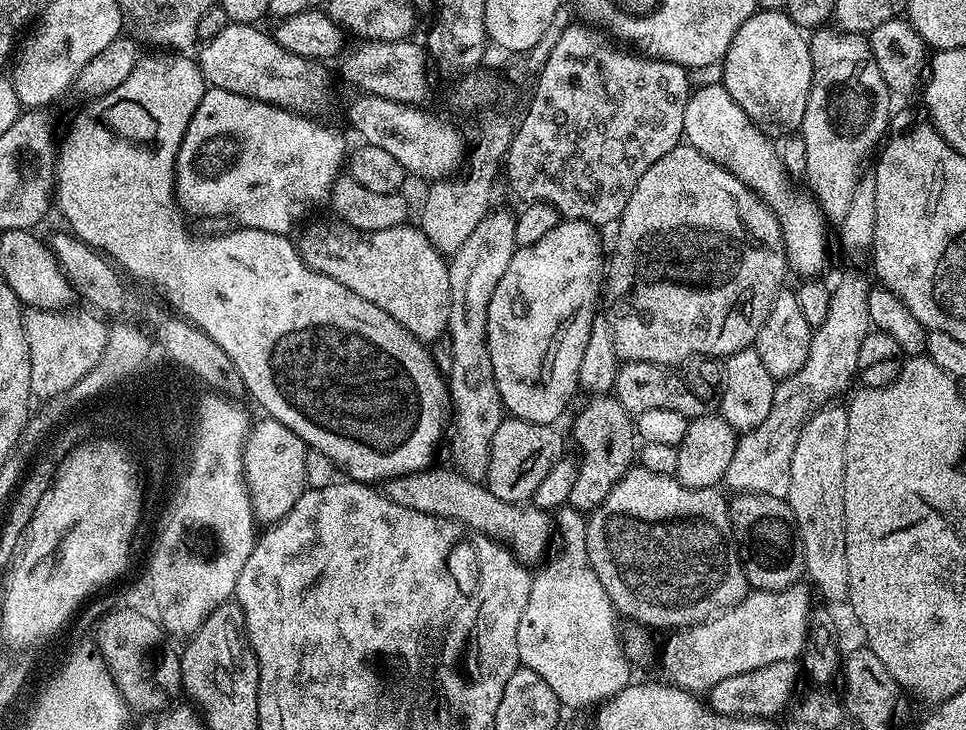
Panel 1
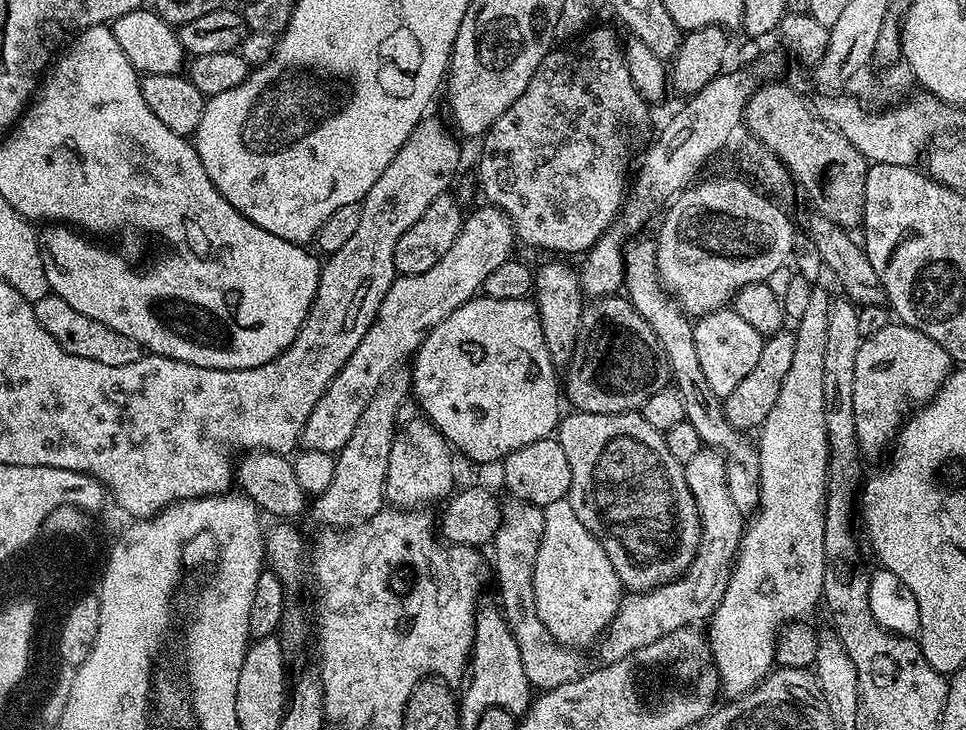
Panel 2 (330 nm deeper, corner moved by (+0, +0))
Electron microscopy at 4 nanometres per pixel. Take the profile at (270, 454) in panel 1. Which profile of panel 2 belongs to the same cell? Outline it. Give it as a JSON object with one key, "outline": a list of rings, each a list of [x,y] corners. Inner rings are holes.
{"outline":[[[483,206],[470,211],[464,217],[464,225],[460,227],[458,238],[454,238],[454,246],[430,266],[430,270],[422,270],[422,274],[409,276],[397,275],[396,280],[386,290],[386,298],[382,298],[382,306],[378,306],[378,314],[374,322],[362,334],[362,342],[358,342],[358,350],[350,354],[346,366],[338,370],[332,379],[332,385],[318,398],[318,406],[310,410],[306,424],[300,435],[300,444],[304,448],[321,448],[324,452],[337,453],[343,444],[354,434],[354,426],[358,426],[358,418],[362,418],[362,410],[370,406],[370,398],[390,370],[394,366],[405,363],[419,348],[420,343],[458,306],[473,299],[483,289],[486,278],[498,270],[507,260],[513,259],[512,247],[517,247],[516,231],[506,213],[500,208]]]}

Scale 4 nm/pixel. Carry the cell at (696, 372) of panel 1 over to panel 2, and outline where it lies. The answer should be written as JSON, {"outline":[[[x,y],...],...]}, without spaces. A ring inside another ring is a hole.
{"outline":[[[613,294],[611,296],[601,296],[585,303],[584,313],[580,322],[581,329],[600,328],[600,333],[588,344],[588,332],[580,331],[576,339],[576,353],[572,355],[570,363],[567,365],[568,373],[562,376],[562,392],[572,403],[571,407],[577,412],[589,412],[590,414],[618,414],[619,412],[635,412],[646,402],[646,398],[651,398],[653,394],[658,394],[658,390],[669,387],[672,379],[672,371],[668,365],[666,354],[646,318],[634,310],[634,306],[629,302],[627,295]]]}

